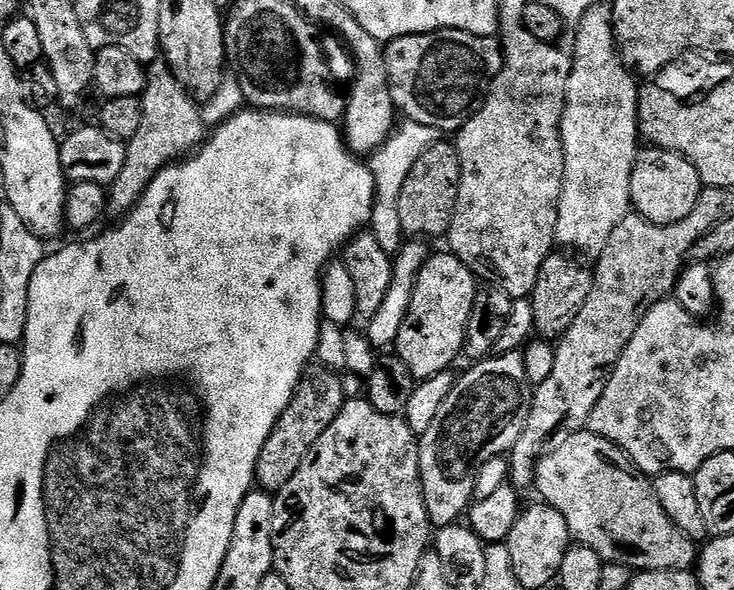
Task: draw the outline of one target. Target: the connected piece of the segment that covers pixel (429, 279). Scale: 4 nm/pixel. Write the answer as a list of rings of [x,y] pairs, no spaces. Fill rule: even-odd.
[[[443,251],[437,256],[436,253],[429,255],[422,266],[410,298],[406,322],[402,322],[402,330],[398,330],[394,345],[395,355],[410,366],[410,374],[414,374],[418,382],[449,371],[453,367],[451,364],[461,359],[466,326],[478,291],[477,273],[453,256],[451,251]]]

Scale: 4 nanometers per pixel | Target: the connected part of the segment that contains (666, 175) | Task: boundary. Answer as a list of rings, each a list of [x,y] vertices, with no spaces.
[[[644,146],[637,151],[634,170],[630,174],[630,198],[635,215],[646,218],[652,224],[673,224],[682,222],[690,210],[694,210],[701,190],[700,172],[682,154],[665,148]]]

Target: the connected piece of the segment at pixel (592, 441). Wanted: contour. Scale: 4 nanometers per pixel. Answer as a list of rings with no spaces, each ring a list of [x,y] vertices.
[[[576,430],[556,449],[545,451],[536,462],[535,491],[540,491],[543,503],[561,512],[566,518],[571,539],[576,544],[585,544],[605,558],[612,558],[619,548],[629,548],[644,559],[643,567],[665,572],[692,572],[698,564],[698,544],[670,522],[670,514],[662,510],[658,502],[656,485],[649,476],[632,461],[618,445],[594,434],[591,430]]]

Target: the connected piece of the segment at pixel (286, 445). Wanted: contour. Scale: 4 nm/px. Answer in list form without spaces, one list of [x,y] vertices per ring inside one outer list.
[[[312,366],[305,371],[296,387],[296,393],[290,398],[282,418],[274,426],[270,438],[266,438],[266,446],[262,446],[262,454],[256,463],[255,483],[265,492],[278,493],[294,474],[298,474],[298,466],[306,458],[306,454],[326,434],[330,422],[338,418],[346,399],[344,384],[340,376],[331,368]]]

